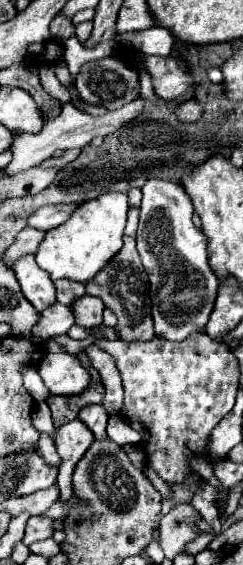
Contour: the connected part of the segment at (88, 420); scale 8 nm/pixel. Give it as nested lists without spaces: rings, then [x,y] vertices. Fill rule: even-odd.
[[[86,405],[80,409],[78,419],[94,433],[94,437],[98,441],[106,439],[106,421],[108,421],[108,413],[104,411],[102,405]]]

